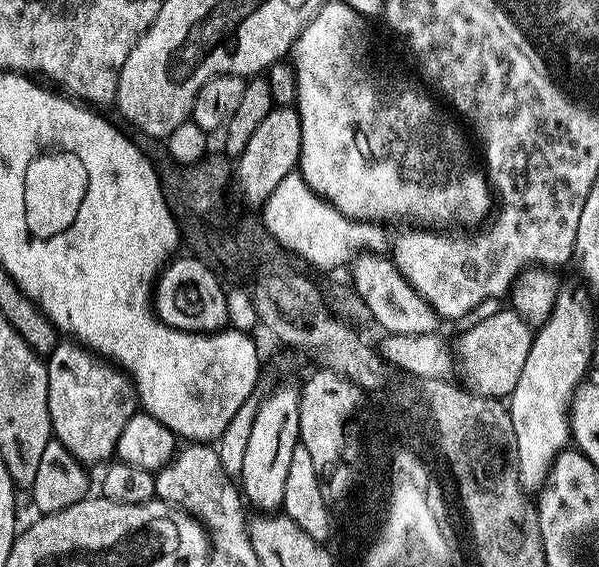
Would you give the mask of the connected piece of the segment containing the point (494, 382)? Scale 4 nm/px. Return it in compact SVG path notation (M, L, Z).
M514 309L507 310L496 311L478 320L457 337L456 347L454 343L454 359L458 364L458 375L459 371L461 375L459 378L475 395L503 400L511 396L514 385L518 385L518 377L522 377L522 365L526 365L526 353L530 353L534 327Z

